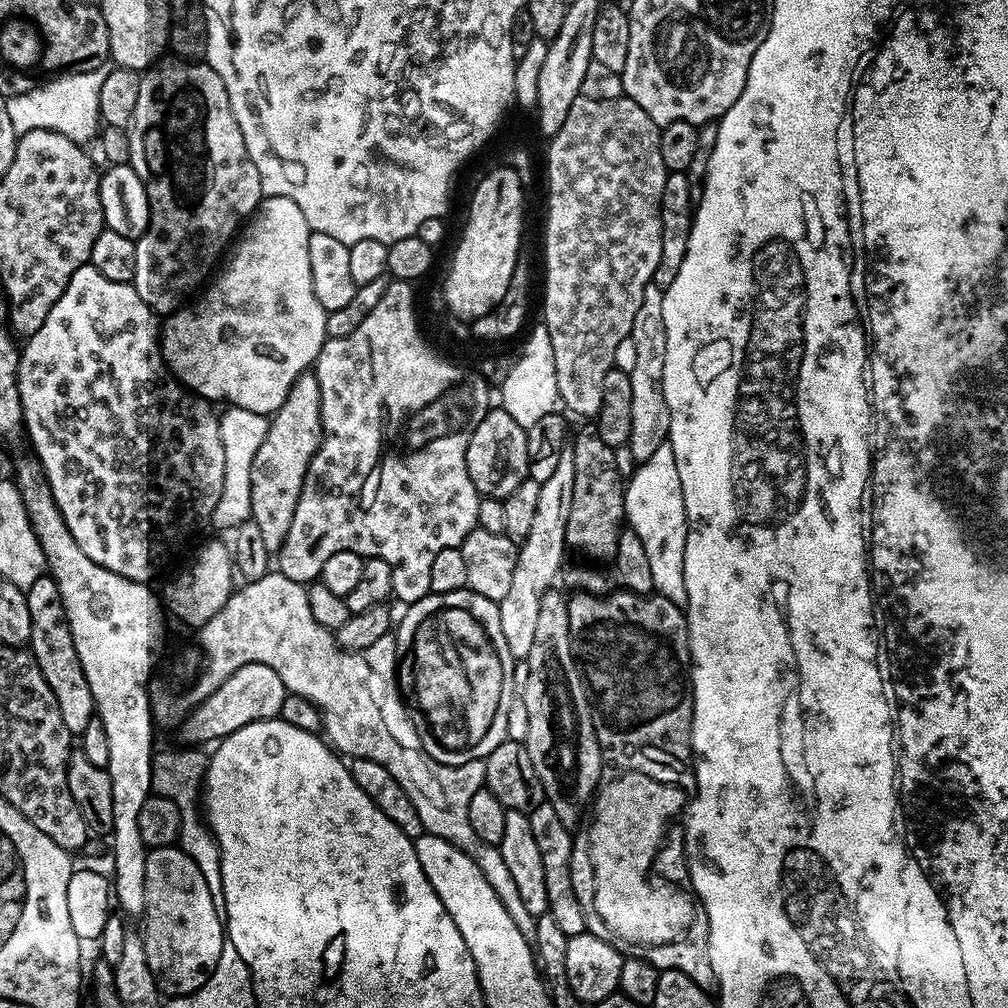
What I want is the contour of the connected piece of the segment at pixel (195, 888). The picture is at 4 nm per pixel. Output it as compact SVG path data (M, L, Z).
M178 846L149 849L142 923L147 965L161 993L170 998L188 996L204 986L222 956L226 929L202 870Z

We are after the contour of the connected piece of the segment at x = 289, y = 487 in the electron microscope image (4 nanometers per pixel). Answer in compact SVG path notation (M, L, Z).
M315 371L303 372L290 386L290 394L278 411L272 413L262 444L250 466L251 519L258 526L266 550L279 553L294 522L294 510L308 478L308 467L324 438L322 390L318 390Z

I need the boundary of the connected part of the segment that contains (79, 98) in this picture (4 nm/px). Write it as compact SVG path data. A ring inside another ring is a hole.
M107 67L66 72L39 84L34 90L7 97L6 114L10 114L14 130L17 134L30 130L54 130L58 134L66 134L66 138L81 146L87 145L87 140L95 141L102 128L98 93L102 91L102 81L107 73Z

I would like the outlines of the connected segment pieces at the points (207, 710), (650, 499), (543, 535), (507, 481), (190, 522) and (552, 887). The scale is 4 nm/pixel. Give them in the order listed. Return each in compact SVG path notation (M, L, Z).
M265 664L242 666L234 670L234 674L230 674L230 678L226 678L226 682L218 686L218 690L214 690L214 694L210 694L184 717L179 725L180 736L184 739L181 741L188 746L204 746L207 740L219 742L224 737L234 734L234 730L242 730L242 726L250 722L275 720L280 715L285 695L286 689L282 678L278 678L278 674L270 670L270 666Z
M665 442L647 460L635 465L635 472L629 475L624 489L624 519L627 527L638 534L646 555L650 561L650 571L654 577L655 595L665 596L674 606L687 609L686 578L684 577L684 551L686 550L686 534L688 533L688 519L686 506L682 498L682 478L678 478L678 462L674 462L672 445Z
M565 446L561 450L561 458L554 474L540 482L538 490L538 507L534 513L534 523L530 526L530 534L523 544L519 545L514 566L514 579L506 598L498 601L502 621L502 634L506 637L506 646L513 660L527 661L530 646L534 642L534 633L538 623L538 614L542 607L542 598L553 591L552 584L561 575L566 564L566 526L570 520L570 508L574 493L574 450Z
M502 406L489 407L486 418L478 422L478 430L474 430L474 435L470 437L470 446L466 446L466 470L470 470L470 482L474 482L481 497L501 501L514 494L514 489L529 479L526 429L518 426L518 422L514 422L514 418L510 418L510 414L506 414Z
M92 263L83 264L78 270L74 270L74 278L70 278L70 282L66 286L66 290L62 290L62 298L58 298L58 302L54 302L54 306L50 306L50 314L46 314L46 322L42 322L37 332L27 337L23 341L20 348L20 361L18 362L18 394L22 402L22 414L24 415L24 432L26 440L32 443L35 459L40 461L44 476L48 480L50 490L54 494L54 502L58 506L58 510L62 514L62 518L66 522L66 526L70 526L70 534L74 534L74 542L78 542L78 546L90 557L90 562L98 562L98 566L106 566L106 570L114 570L114 574L120 574L122 578L130 578L131 580L139 580L141 582L151 581L151 576L160 568L164 556L168 556L172 552L172 548L176 548L200 523L207 521L212 515L212 511L218 504L218 498L222 495L223 479L225 478L225 455L223 454L222 441L219 437L219 420L217 409L212 408L213 405L209 401L204 400L201 396L197 396L195 392L188 391L175 376L168 370L168 364L164 360L164 355L160 349L160 329L157 313L150 310L150 306L146 306L146 302L142 302L142 298L138 298L138 290L134 285L123 284L122 282L110 282L110 278L105 278L103 274L98 274L98 270L94 270Z
M546 802L539 804L536 809L528 813L530 818L530 830L534 830L534 839L538 842L538 851L542 853L542 867L546 874L546 898L548 899L547 915L558 922L562 934L577 936L582 934L586 926L586 904L580 901L576 893L576 884L572 881L572 836L569 825L558 818L554 806Z

